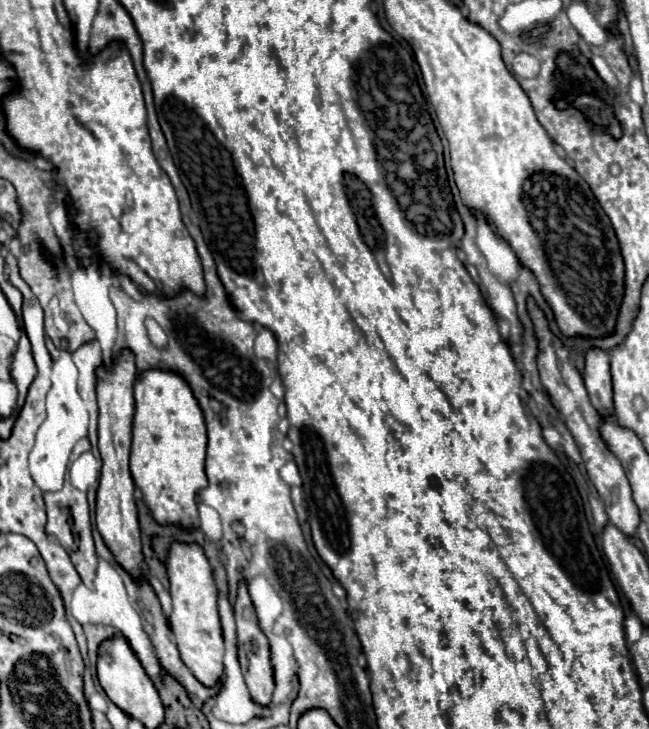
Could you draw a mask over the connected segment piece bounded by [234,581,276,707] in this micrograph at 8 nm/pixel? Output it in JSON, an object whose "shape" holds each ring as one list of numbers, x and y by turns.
{"shape":[[246,581,238,583,238,599,234,603,234,613,236,613,236,633,238,633,238,659,240,659,240,667,242,667,242,675,246,679,246,685,250,689,250,695,254,699,254,703,258,705,270,705,272,701,272,693,274,693,274,669,270,663,270,645,268,645,268,637,264,635,264,631,260,629,258,623,258,615,254,611,250,593,248,593,248,585]]}

